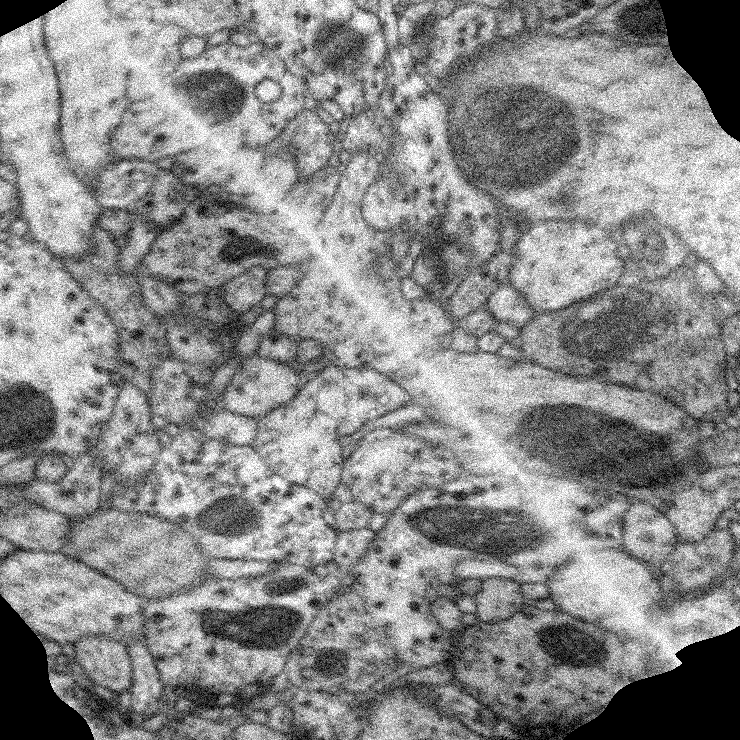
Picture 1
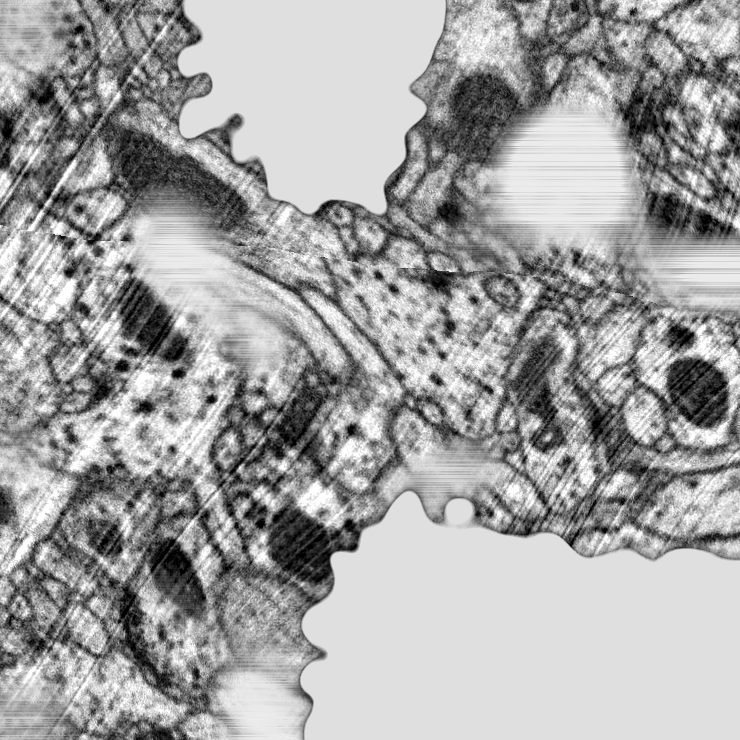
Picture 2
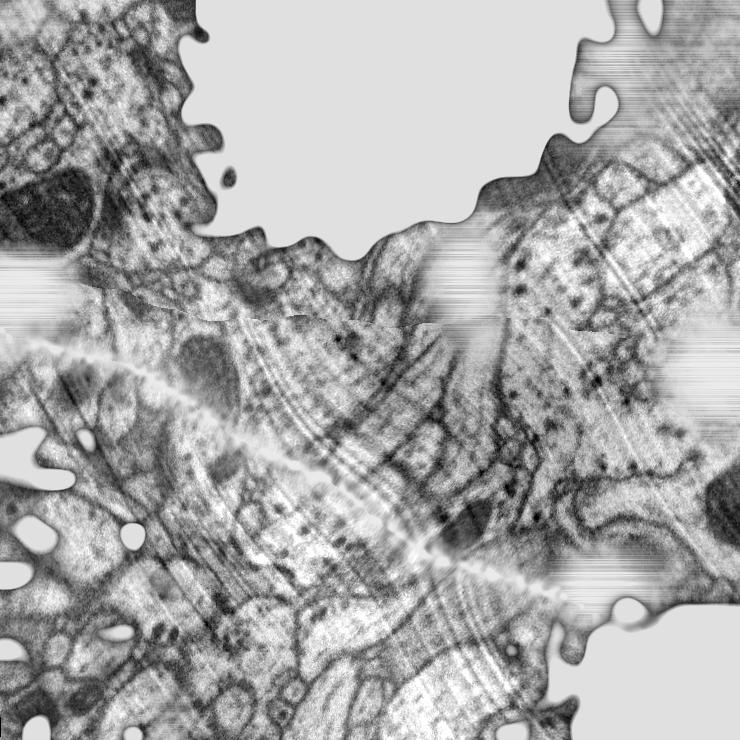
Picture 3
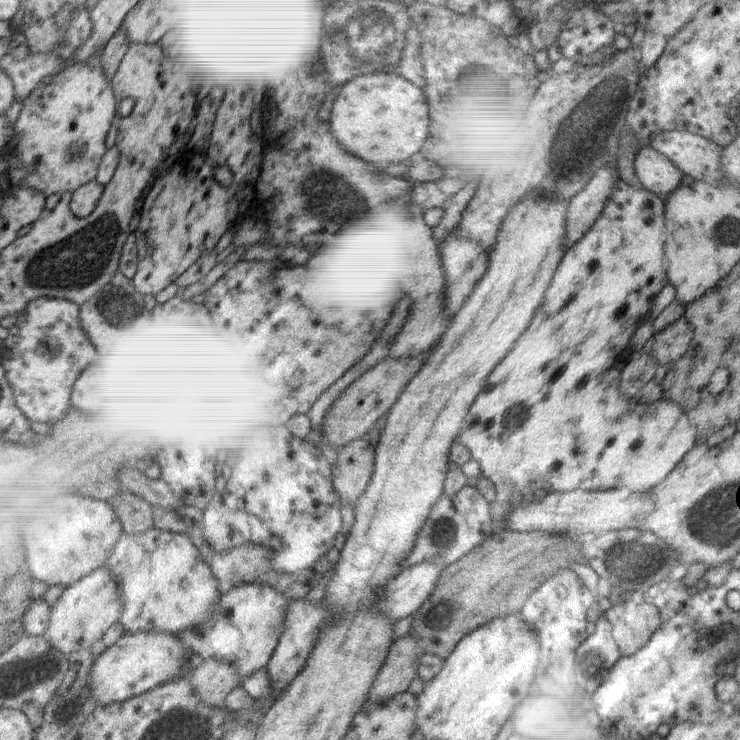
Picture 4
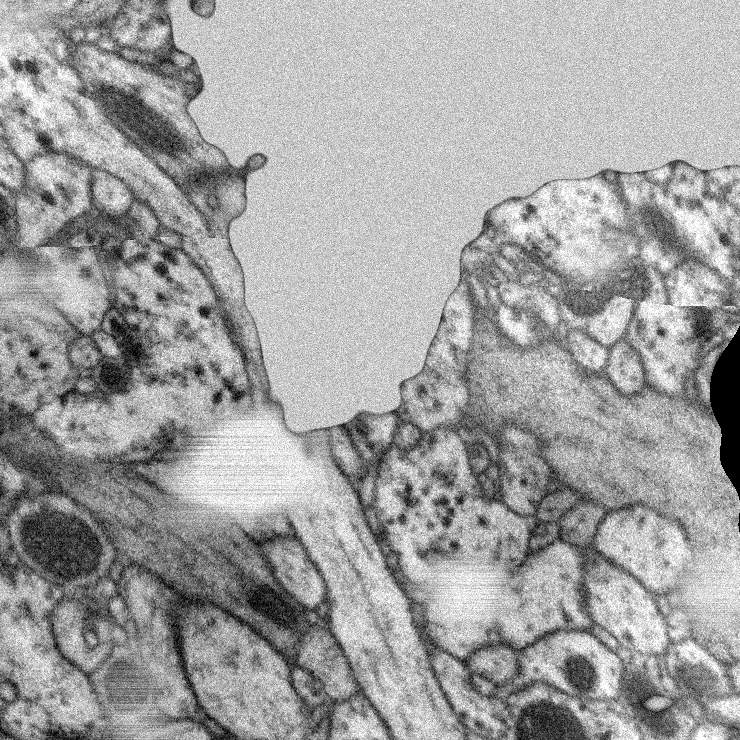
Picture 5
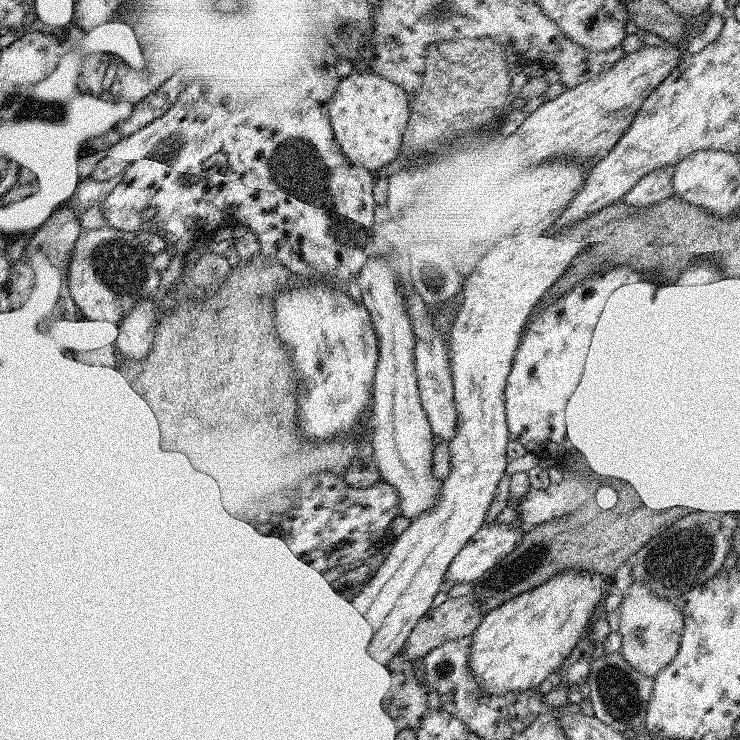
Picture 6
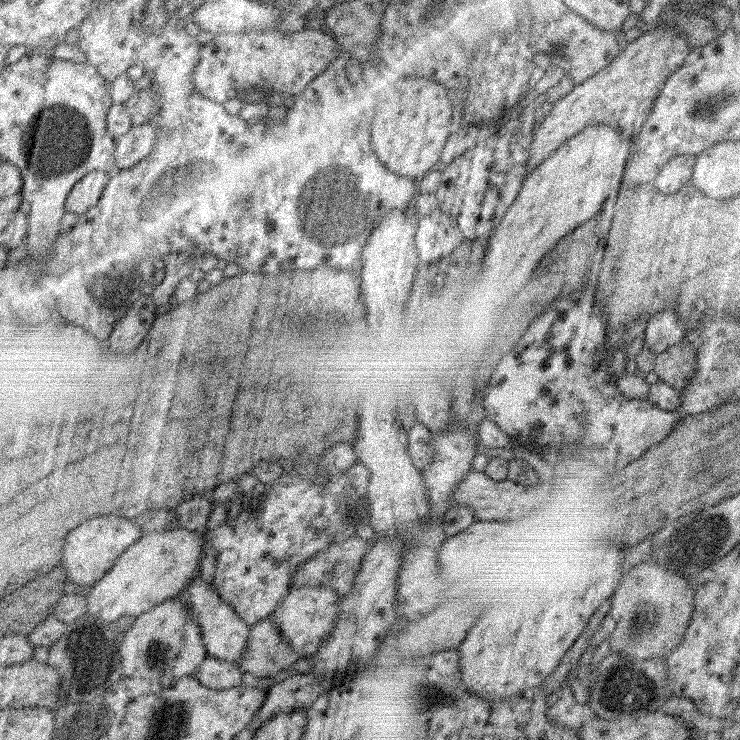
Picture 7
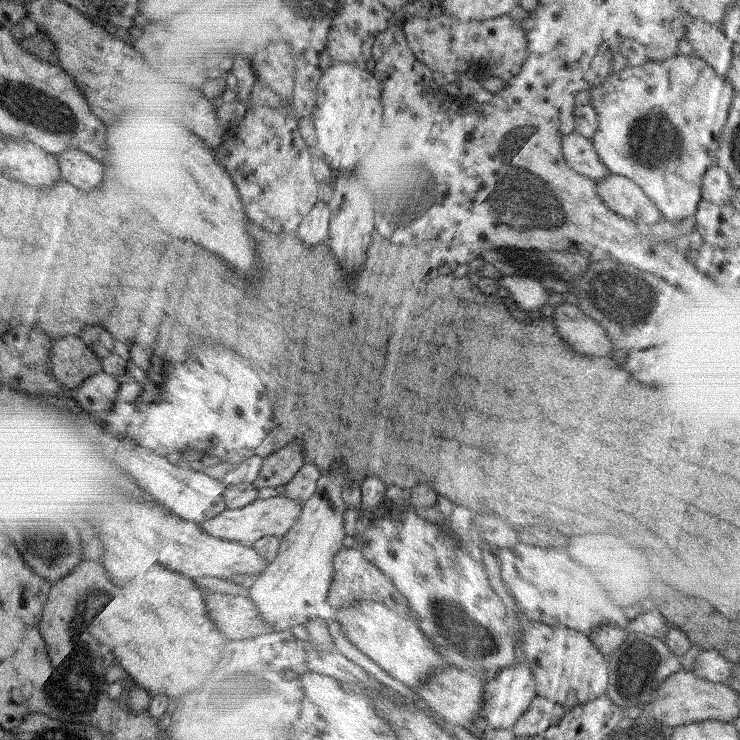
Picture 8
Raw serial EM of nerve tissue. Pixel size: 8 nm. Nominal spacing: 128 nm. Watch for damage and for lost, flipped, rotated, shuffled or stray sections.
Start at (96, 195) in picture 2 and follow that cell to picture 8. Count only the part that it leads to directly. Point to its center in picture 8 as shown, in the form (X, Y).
(77, 169)

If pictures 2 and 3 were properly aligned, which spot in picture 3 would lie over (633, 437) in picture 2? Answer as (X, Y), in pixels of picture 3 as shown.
(128, 453)

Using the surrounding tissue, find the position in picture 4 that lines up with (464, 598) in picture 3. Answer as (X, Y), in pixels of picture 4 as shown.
(457, 597)

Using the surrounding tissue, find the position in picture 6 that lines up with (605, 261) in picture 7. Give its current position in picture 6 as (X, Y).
(619, 273)

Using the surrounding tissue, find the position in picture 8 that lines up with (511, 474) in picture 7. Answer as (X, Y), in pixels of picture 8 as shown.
(226, 502)

